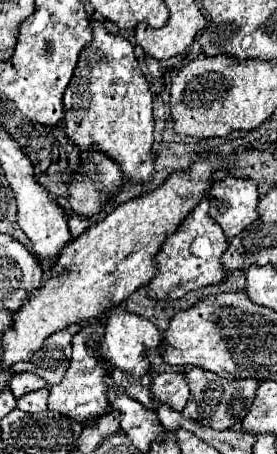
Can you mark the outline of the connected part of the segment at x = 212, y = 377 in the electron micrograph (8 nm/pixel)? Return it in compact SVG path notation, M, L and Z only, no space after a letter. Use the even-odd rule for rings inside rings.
M190 368L186 372L186 382L190 384L190 400L188 400L186 408L182 410L182 414L188 416L190 420L194 420L202 426L214 428L214 430L228 430L236 422L240 422L248 414L252 400L256 396L256 388L258 388L258 380L254 380L254 378L228 380L228 378L220 378L214 372L202 370L202 368Z

